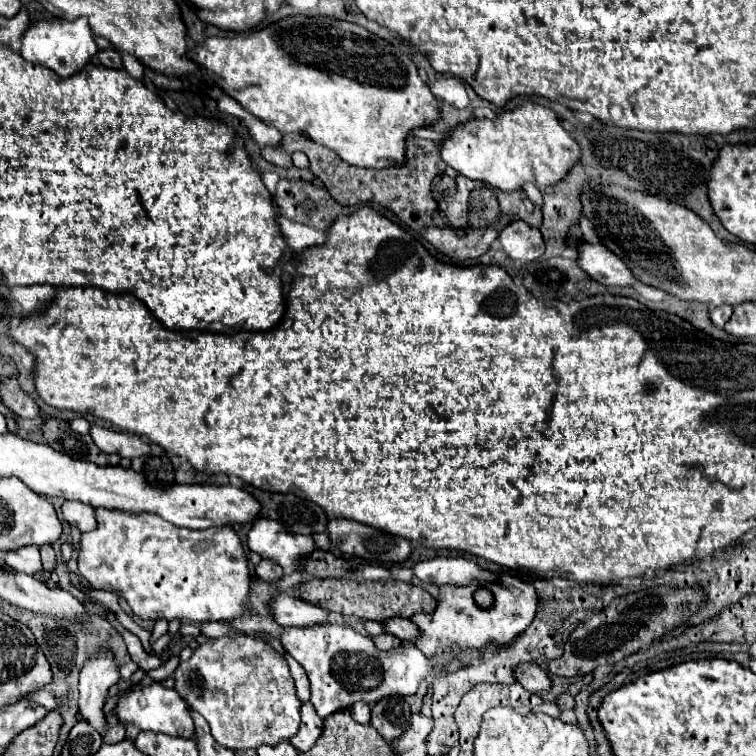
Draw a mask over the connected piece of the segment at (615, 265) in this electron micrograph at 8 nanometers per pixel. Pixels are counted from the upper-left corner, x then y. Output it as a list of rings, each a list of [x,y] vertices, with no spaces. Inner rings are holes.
[[[580,245],[580,257],[578,265],[598,283],[606,287],[630,287],[638,279],[632,277],[632,271],[624,267],[624,261],[620,261],[608,247],[604,245]]]

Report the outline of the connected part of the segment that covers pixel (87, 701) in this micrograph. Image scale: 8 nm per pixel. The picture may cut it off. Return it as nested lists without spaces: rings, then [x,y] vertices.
[[[100,651],[90,657],[80,671],[80,715],[100,735],[106,735],[108,731],[108,721],[104,715],[108,689],[118,681],[118,667],[108,651]]]

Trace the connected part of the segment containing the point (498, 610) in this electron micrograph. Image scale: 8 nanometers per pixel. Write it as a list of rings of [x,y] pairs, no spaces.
[[[500,575],[500,579],[496,583],[488,583],[488,587],[488,591],[494,595],[494,603],[486,609],[478,607],[474,601],[474,593],[480,589],[476,583],[466,587],[440,587],[440,601],[436,611],[430,615],[412,615],[412,621],[422,631],[422,637],[414,641],[418,649],[426,657],[434,657],[450,649],[452,643],[456,643],[460,649],[480,649],[488,641],[496,641],[498,645],[508,643],[526,631],[538,611],[536,589],[510,575]]]

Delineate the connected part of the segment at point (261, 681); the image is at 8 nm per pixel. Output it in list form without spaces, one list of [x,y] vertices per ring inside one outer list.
[[[236,635],[236,637],[218,637],[210,643],[204,643],[194,649],[188,661],[180,661],[174,671],[174,689],[178,695],[198,711],[210,725],[212,737],[230,749],[256,749],[260,745],[278,745],[282,741],[290,741],[300,729],[300,699],[296,695],[294,679],[290,675],[288,663],[282,653],[278,653],[272,645],[264,643],[258,637]]]

